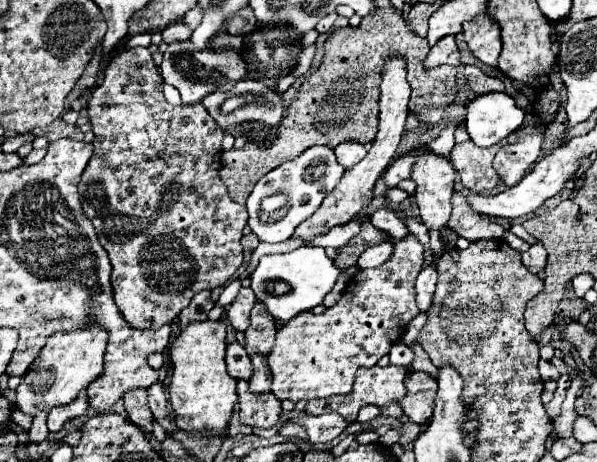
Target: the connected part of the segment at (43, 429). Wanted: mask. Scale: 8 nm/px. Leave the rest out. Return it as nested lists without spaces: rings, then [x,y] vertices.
[[[37,414],[37,416],[33,418],[33,426],[31,426],[31,430],[27,432],[27,434],[29,434],[29,442],[27,442],[27,446],[31,446],[31,444],[39,444],[41,440],[47,438],[49,430],[47,430],[47,426],[45,426],[45,418],[47,418],[47,414]]]

